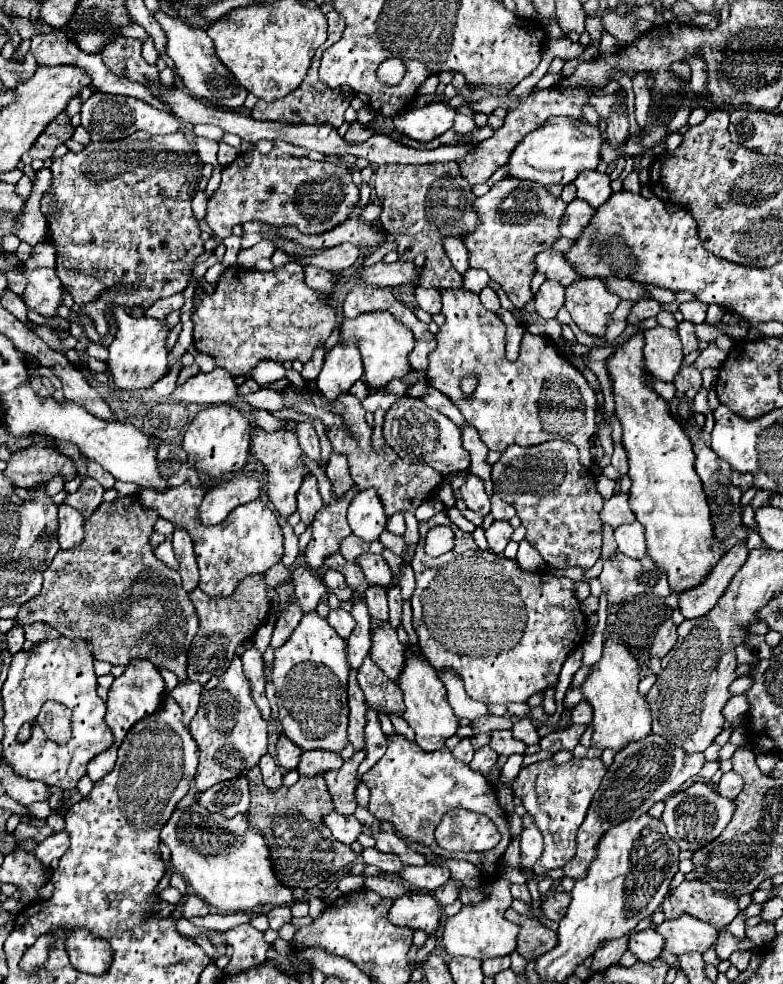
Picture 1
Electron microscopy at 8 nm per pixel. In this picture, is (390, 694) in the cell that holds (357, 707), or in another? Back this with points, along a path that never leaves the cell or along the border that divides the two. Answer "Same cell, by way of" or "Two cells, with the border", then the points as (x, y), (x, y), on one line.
Two cells, with the border (358, 669), (357, 682), (359, 683), (360, 689), (363, 691), (364, 701), (366, 701), (366, 705), (368, 706)

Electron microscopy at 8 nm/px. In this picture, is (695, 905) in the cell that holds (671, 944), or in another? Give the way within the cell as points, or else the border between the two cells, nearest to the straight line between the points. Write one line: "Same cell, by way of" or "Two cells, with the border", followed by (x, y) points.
Two cells, with the border (666, 919), (671, 921), (687, 913), (693, 918), (708, 922), (719, 932)

